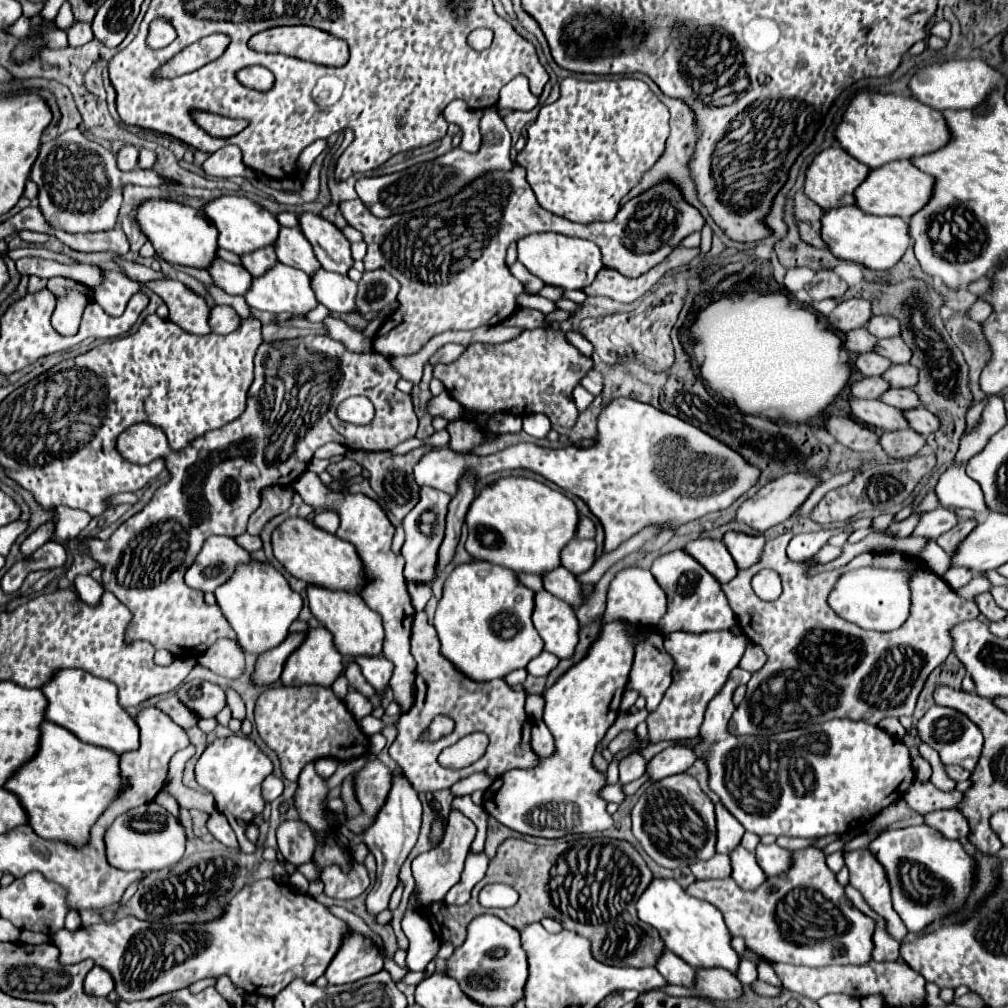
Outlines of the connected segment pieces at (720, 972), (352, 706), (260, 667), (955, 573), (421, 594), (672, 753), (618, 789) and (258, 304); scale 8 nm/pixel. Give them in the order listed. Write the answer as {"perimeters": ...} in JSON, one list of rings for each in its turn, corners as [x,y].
{"perimeters":[[[[698,969],[696,971],[696,985],[692,991],[688,987],[678,987],[678,985],[666,985],[664,989],[658,989],[668,995],[684,997],[684,995],[700,995],[708,999],[718,999],[718,1001],[736,1001],[744,995],[742,983],[738,977],[728,973],[726,969]]],[[[350,691],[350,693],[344,697],[344,703],[346,703],[348,711],[354,715],[354,719],[362,719],[362,717],[366,717],[366,715],[372,713],[370,701],[368,701],[362,693],[358,693],[358,691]]],[[[296,631],[290,633],[276,649],[270,649],[268,653],[262,653],[258,663],[256,663],[256,683],[258,685],[270,685],[278,679],[278,675],[282,673],[282,667],[286,663],[286,659],[292,655],[292,649],[300,647],[306,639],[306,631]]],[[[960,567],[950,569],[950,571],[944,575],[944,581],[946,581],[950,587],[962,587],[962,585],[966,585],[970,579],[972,579],[970,569],[960,569]]],[[[408,581],[408,593],[412,597],[412,605],[416,611],[422,611],[428,599],[432,597],[432,589],[428,585],[412,585],[412,581]]],[[[674,745],[674,747],[666,747],[658,755],[654,755],[646,765],[646,773],[648,773],[650,781],[658,781],[658,779],[688,771],[694,761],[696,761],[696,753],[690,747]]],[[[606,785],[606,789],[600,791],[600,797],[604,801],[614,801],[614,803],[622,803],[624,801],[624,793],[622,793],[622,785]]],[[[278,263],[266,275],[254,279],[254,283],[252,283],[250,291],[244,295],[244,299],[254,309],[268,311],[268,313],[286,311],[286,313],[292,313],[296,317],[306,317],[308,311],[312,311],[318,305],[318,299],[312,291],[312,285],[310,285],[310,277],[306,273],[300,273],[298,269],[292,269],[292,267],[282,265],[282,263]]]]}

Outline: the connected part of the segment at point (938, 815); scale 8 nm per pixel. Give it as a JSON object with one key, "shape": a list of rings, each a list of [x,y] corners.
{"shape":[[[958,809],[932,811],[926,815],[926,825],[938,829],[948,839],[962,839],[970,835],[968,819]]]}

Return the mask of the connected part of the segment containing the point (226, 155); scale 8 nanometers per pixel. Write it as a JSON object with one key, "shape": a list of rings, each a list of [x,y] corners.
{"shape":[[[226,145],[220,151],[212,153],[202,169],[206,171],[206,175],[210,177],[218,177],[218,179],[230,179],[230,177],[254,177],[254,171],[248,169],[242,163],[242,151],[236,145]]]}

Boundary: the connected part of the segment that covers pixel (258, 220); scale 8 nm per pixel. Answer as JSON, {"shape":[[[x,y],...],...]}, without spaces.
{"shape":[[[236,195],[218,197],[204,207],[204,215],[216,225],[216,229],[220,233],[218,245],[236,255],[264,249],[264,245],[274,245],[276,237],[280,233],[280,223],[276,221],[276,217],[262,205],[252,203],[248,197],[236,197]]]}

